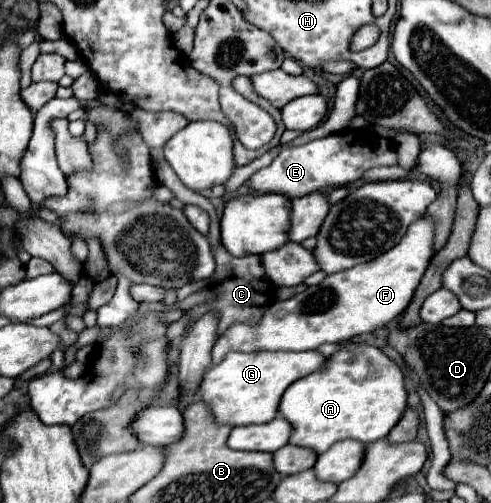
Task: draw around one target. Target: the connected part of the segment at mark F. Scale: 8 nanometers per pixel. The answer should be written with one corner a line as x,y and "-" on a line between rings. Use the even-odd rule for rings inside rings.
424,215
412,223
404,239
384,255
348,271
332,273
320,285
308,287
288,301
276,301
256,327
244,323
232,325
212,349
214,363
220,363
230,351
310,351
324,343
340,343
354,335
384,327
402,315
420,285
434,255
434,229
436,221
430,215

